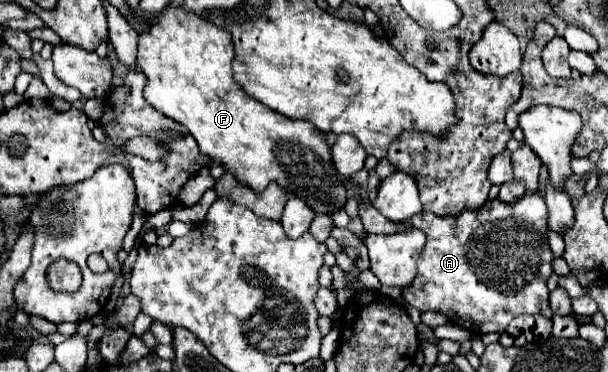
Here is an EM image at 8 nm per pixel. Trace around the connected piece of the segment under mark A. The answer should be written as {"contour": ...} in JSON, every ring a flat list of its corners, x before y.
{"contour":[[538,192,524,194,514,204,506,204,498,198,486,200,484,206,476,210,462,210,458,216,436,216,432,212,420,212,414,214,408,222,388,222,372,204,360,204,360,220,368,234,396,234,414,226,426,234,428,240,424,246,424,256,418,260,418,274,402,292,406,302,420,312,442,312,452,324,466,328,472,334,502,334,510,320,520,314,542,314,552,318,546,280,552,274,554,254,548,246,548,208]]}

